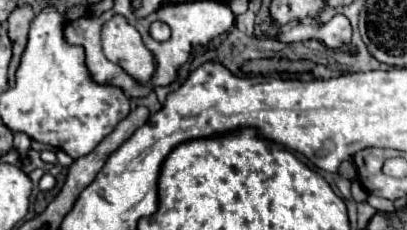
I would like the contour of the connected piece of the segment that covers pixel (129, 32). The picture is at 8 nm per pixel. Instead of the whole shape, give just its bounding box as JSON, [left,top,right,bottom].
[102,17,146,77]

